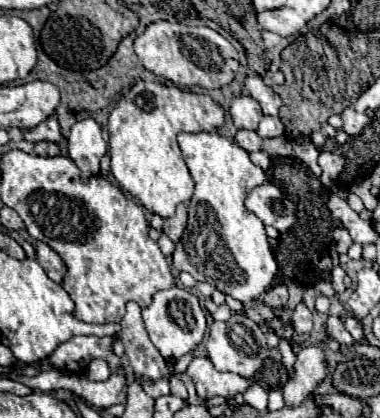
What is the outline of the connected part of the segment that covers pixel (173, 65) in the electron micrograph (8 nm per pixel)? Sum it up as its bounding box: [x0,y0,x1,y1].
[134,20,238,90]

